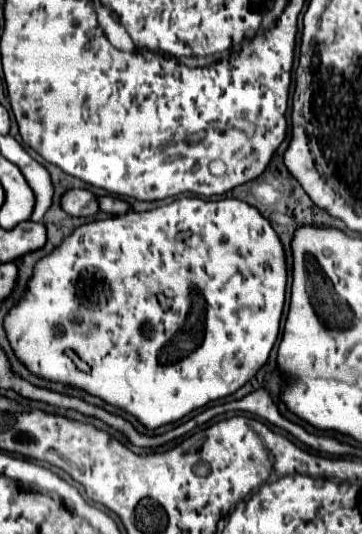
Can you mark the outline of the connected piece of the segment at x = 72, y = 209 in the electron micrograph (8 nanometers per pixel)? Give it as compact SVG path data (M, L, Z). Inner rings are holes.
M87 189L65 191L65 195L61 197L61 207L67 215L73 215L73 217L87 217L87 215L95 215L99 211L95 195Z

